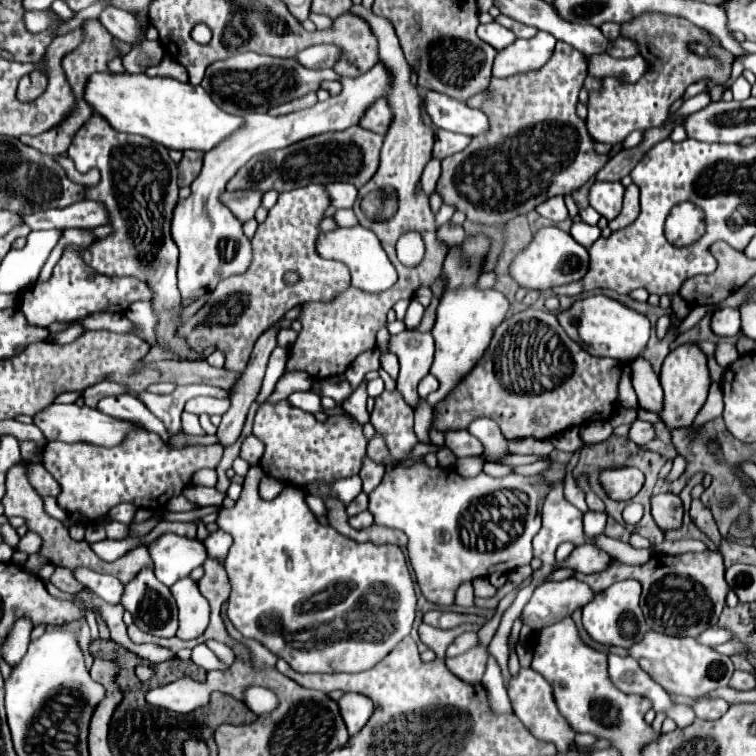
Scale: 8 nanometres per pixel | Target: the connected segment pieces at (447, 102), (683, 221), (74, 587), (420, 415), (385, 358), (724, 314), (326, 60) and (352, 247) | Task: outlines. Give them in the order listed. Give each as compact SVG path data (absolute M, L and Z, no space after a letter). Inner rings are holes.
M427 92L425 108L433 124L441 130L451 130L467 136L479 136L483 132L489 132L489 120L481 110L471 108L465 102L453 100L445 94Z
M683 202L675 206L665 222L665 236L675 246L687 246L705 232L703 212L691 202Z
M57 566L57 568L55 568L55 572L53 572L53 576L51 576L49 582L55 584L59 590L69 592L69 594L77 594L77 592L83 592L83 590L85 590L85 586L75 580L73 570L63 568L63 566Z
M419 398L419 404L415 408L415 434L419 442L431 443L429 438L431 414L433 414L433 408L423 398Z
M391 352L381 354L381 368L395 380L397 372L399 372L399 360L397 360L397 356L391 354Z
M723 308L713 312L711 328L717 336L737 336L741 332L741 316L735 308Z
M323 44L323 46L309 46L305 50L301 50L295 58L299 60L299 64L303 64L305 68L333 68L335 60L339 58L339 48L331 46L331 44Z
M355 226L355 228L339 228L333 232L323 232L317 240L317 252L323 258L335 258L345 262L351 270L351 284L363 292L383 292L397 282L397 270L393 268L391 260L381 248L379 238L369 228Z

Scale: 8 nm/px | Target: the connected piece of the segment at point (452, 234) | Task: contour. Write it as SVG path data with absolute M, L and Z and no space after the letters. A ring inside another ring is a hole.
M447 222L447 224L443 224L443 226L439 228L439 240L443 240L447 246L459 244L463 238L465 238L463 226L455 226L455 224Z

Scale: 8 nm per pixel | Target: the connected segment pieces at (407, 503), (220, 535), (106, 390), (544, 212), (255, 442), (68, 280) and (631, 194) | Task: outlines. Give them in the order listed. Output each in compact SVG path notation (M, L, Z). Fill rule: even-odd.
M419 460L413 466L397 466L393 472L385 474L381 484L369 494L369 512L375 516L375 524L391 526L407 534L407 552L411 568L417 576L417 584L443 584L443 596L439 596L439 604L449 606L453 604L455 590L461 582L489 576L495 570L511 572L531 562L531 540L541 528L539 510L547 492L549 484L539 476L525 478L519 474L509 474L503 478L493 478L481 472L475 478L461 478L455 470L429 468L423 460ZM503 488L529 494L529 508L537 512L525 520L523 534L503 550L479 550L479 534L473 534L473 520L465 518L467 508L481 496Z
M215 530L215 532L211 532L211 534L205 538L203 544L205 544L205 548L207 548L207 552L209 552L211 558L225 558L231 542L233 542L233 540L231 540L231 536L229 536L227 532Z
M105 380L105 382L99 382L99 384L91 386L91 388L87 388L87 392L83 392L83 400L85 400L85 406L95 408L97 402L103 396L107 396L107 394L121 394L121 392L127 392L127 388L121 386L121 384L115 384L115 382L107 382Z
M555 196L555 198L549 198L545 200L543 204L539 204L535 208L541 216L553 220L553 222L561 222L567 218L567 208L565 208L565 202L563 202L563 196Z
M253 434L247 436L247 438L243 440L243 444L241 444L241 452L239 452L239 456L241 456L243 460L247 460L249 464L259 462L259 458L263 456L263 442L261 442L259 438L255 438Z
M67 246L65 254L53 268L53 274L45 282L37 282L33 290L27 290L21 296L21 312L25 314L29 324L49 326L53 322L69 322L85 318L93 312L125 312L129 304L137 300L151 300L151 290L145 282L137 278L119 278L119 276L103 276L93 272L79 256L81 248Z
M629 186L625 190L625 200L623 200L623 210L621 214L608 223L608 227L615 232L621 228L627 228L629 224L635 222L639 216L639 188L637 186Z

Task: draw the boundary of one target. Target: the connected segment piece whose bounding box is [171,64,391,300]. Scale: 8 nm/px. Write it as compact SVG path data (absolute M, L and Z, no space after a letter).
M375 64L371 72L365 72L357 78L343 78L343 90L337 96L331 96L325 102L317 102L311 108L291 112L285 116L269 116L269 114L247 114L245 126L229 136L219 146L205 154L205 166L201 174L191 184L191 196L187 200L179 200L173 212L171 236L179 246L179 290L181 296L201 298L207 292L215 290L219 280L241 274L251 264L251 242L245 238L241 230L241 222L231 214L231 210L221 204L219 194L225 192L225 184L235 172L245 166L253 156L263 154L267 150L287 148L299 140L311 138L315 134L325 134L331 130L345 130L355 126L365 112L365 108L381 98L391 84L387 70L381 64Z

